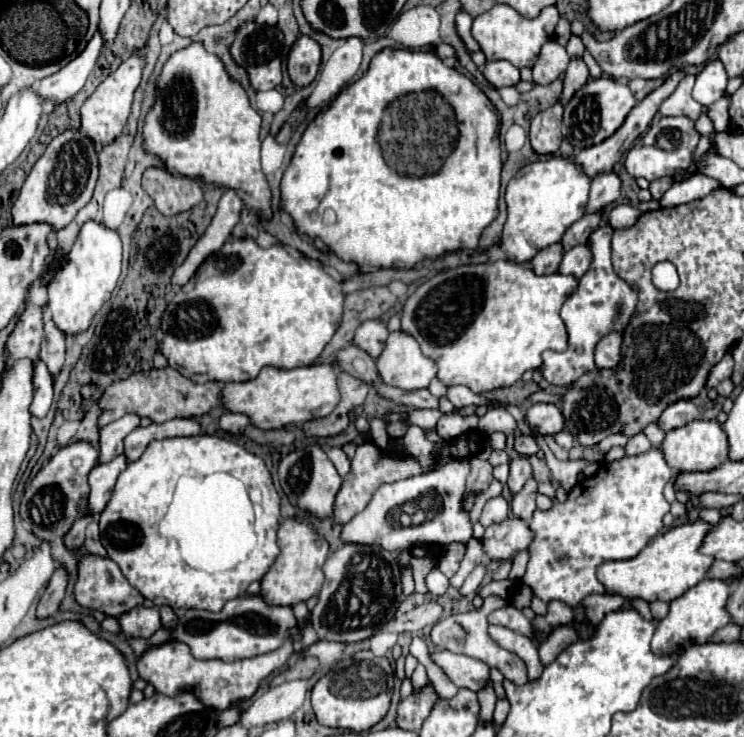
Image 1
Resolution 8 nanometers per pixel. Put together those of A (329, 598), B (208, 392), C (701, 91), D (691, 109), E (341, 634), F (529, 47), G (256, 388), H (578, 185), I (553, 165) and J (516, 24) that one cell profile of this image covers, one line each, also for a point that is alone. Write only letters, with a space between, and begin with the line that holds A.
A E
B
C
D
F J
G
H I

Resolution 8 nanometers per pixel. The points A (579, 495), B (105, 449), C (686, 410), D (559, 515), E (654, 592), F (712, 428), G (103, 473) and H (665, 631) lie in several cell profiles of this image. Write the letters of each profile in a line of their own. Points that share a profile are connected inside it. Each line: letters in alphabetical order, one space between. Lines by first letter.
A D
B
C
E
F
G
H

